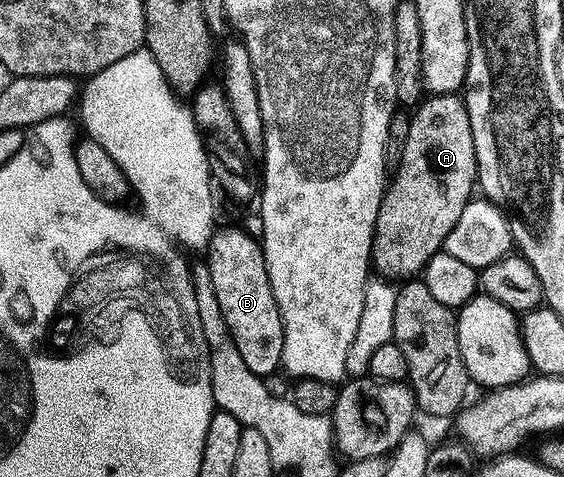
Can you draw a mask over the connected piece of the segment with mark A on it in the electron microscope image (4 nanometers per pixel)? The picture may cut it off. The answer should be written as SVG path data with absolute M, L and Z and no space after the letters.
M431 95L424 98L412 115L415 116L411 119L411 128L403 143L403 160L399 163L399 172L396 175L394 172L390 180L375 226L373 267L387 281L411 281L424 274L433 257L444 250L446 239L453 233L461 215L473 200L479 182L477 149L466 102L459 95Z

